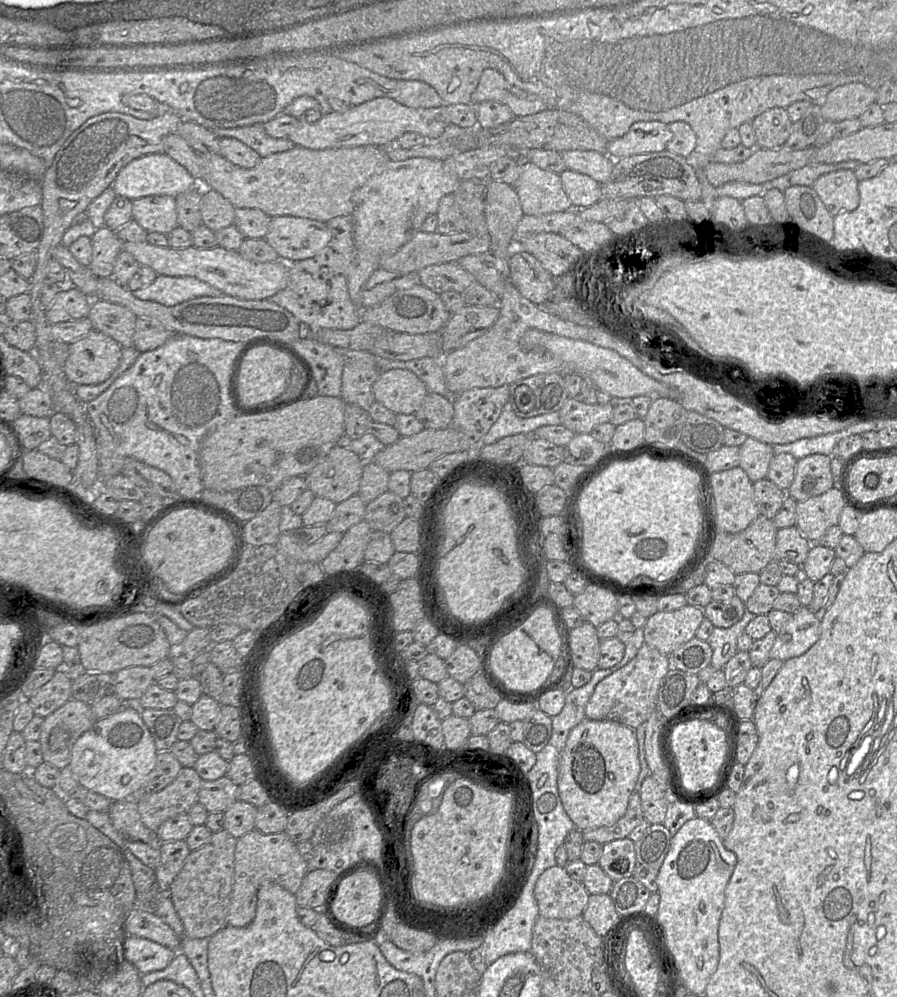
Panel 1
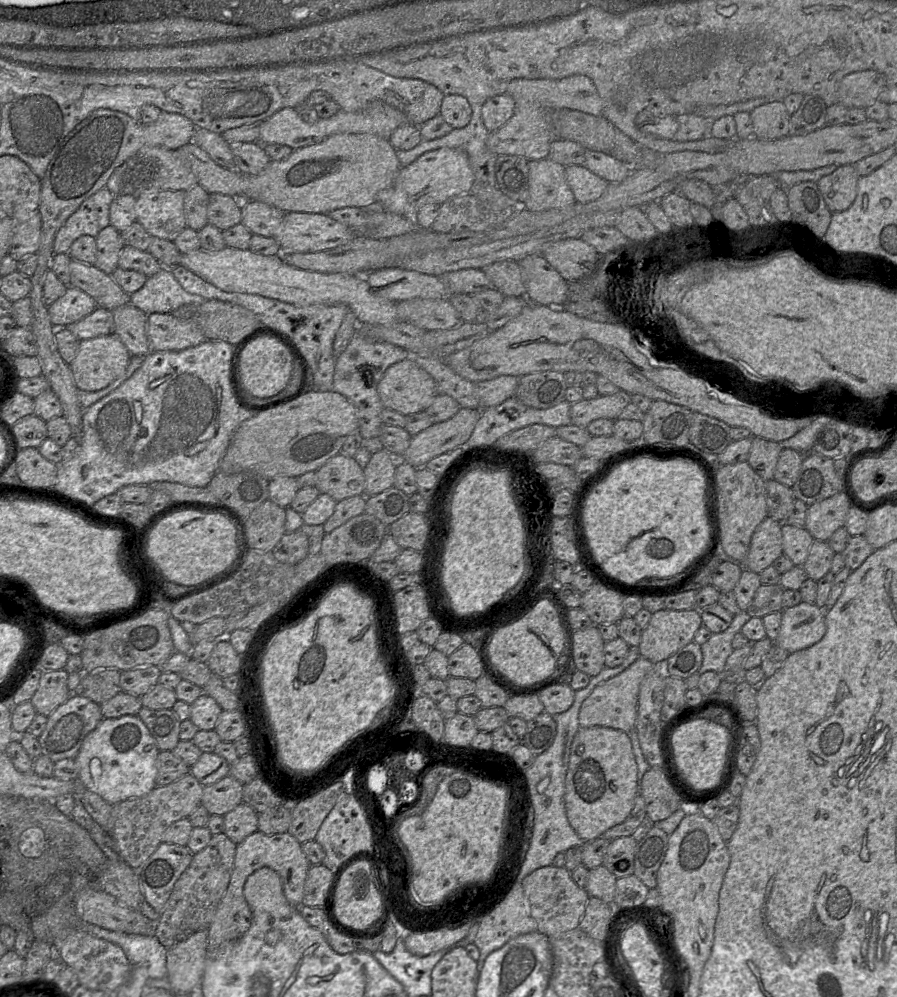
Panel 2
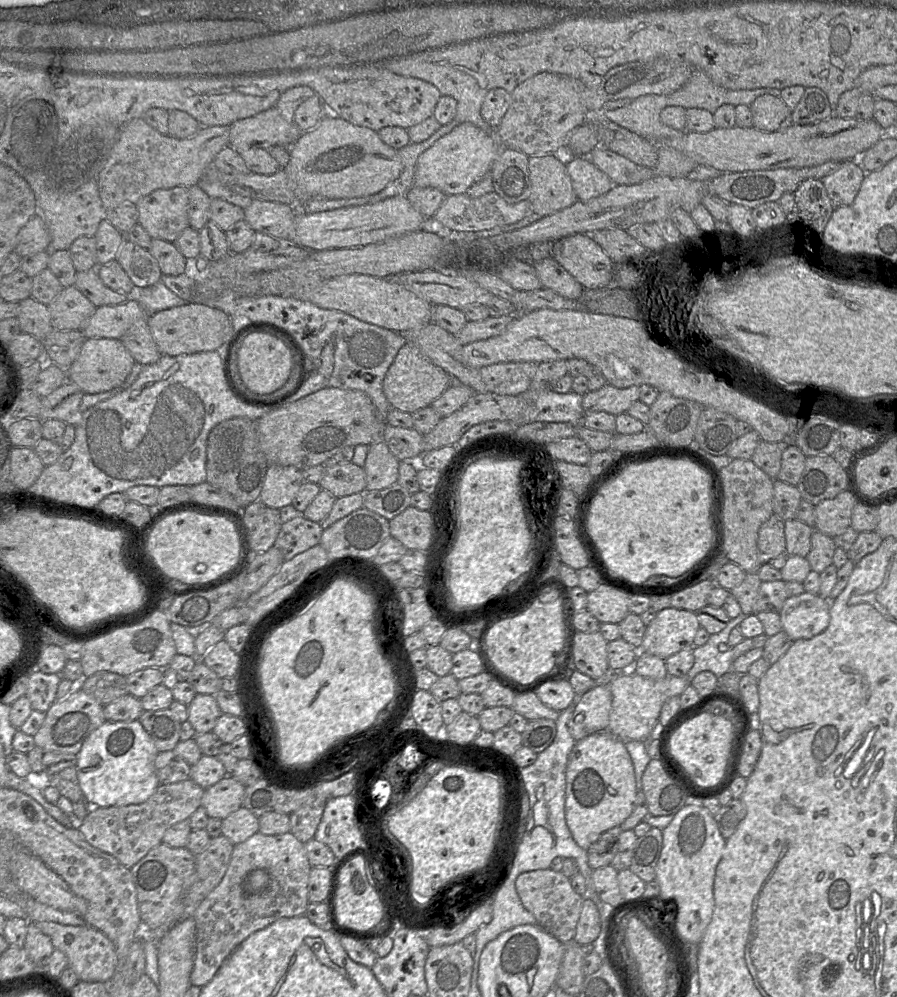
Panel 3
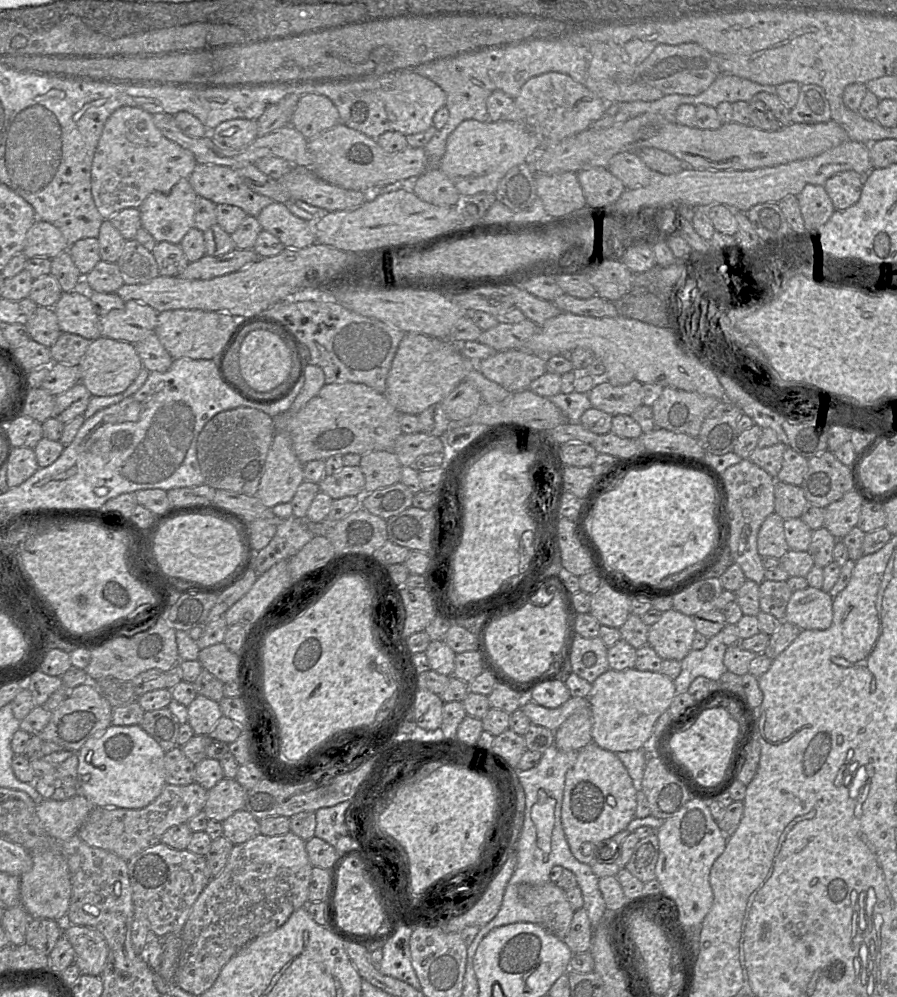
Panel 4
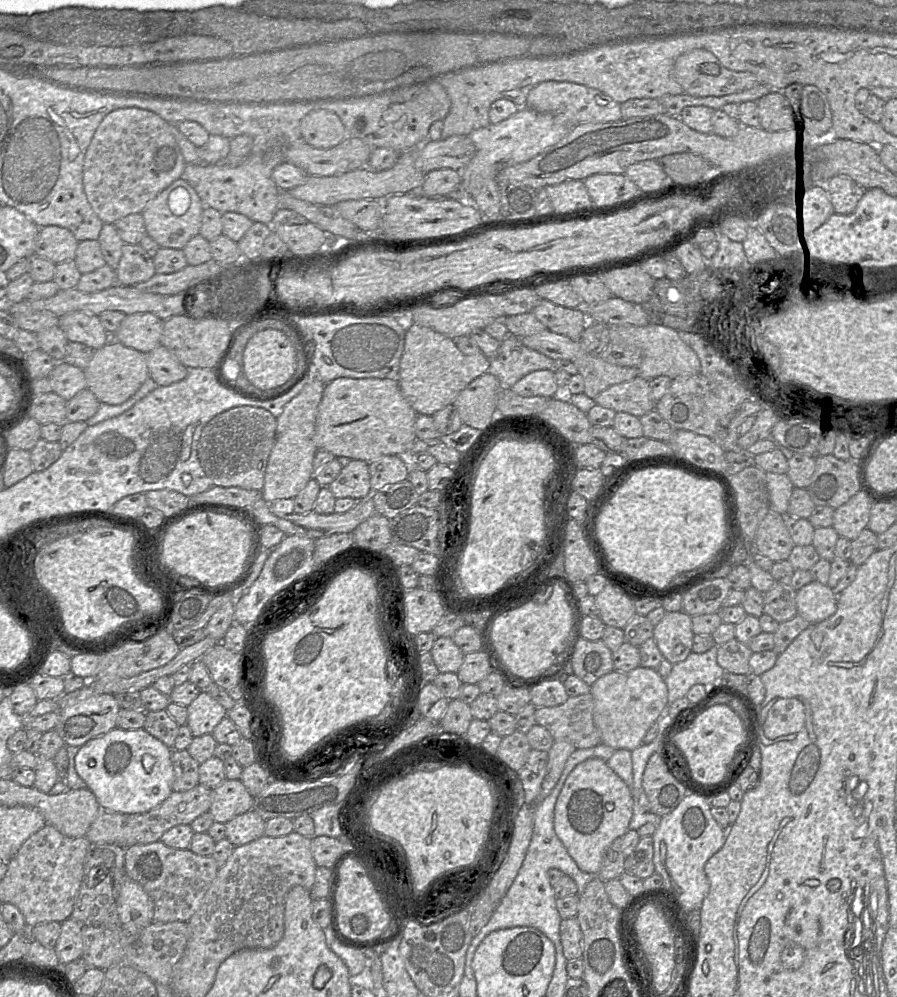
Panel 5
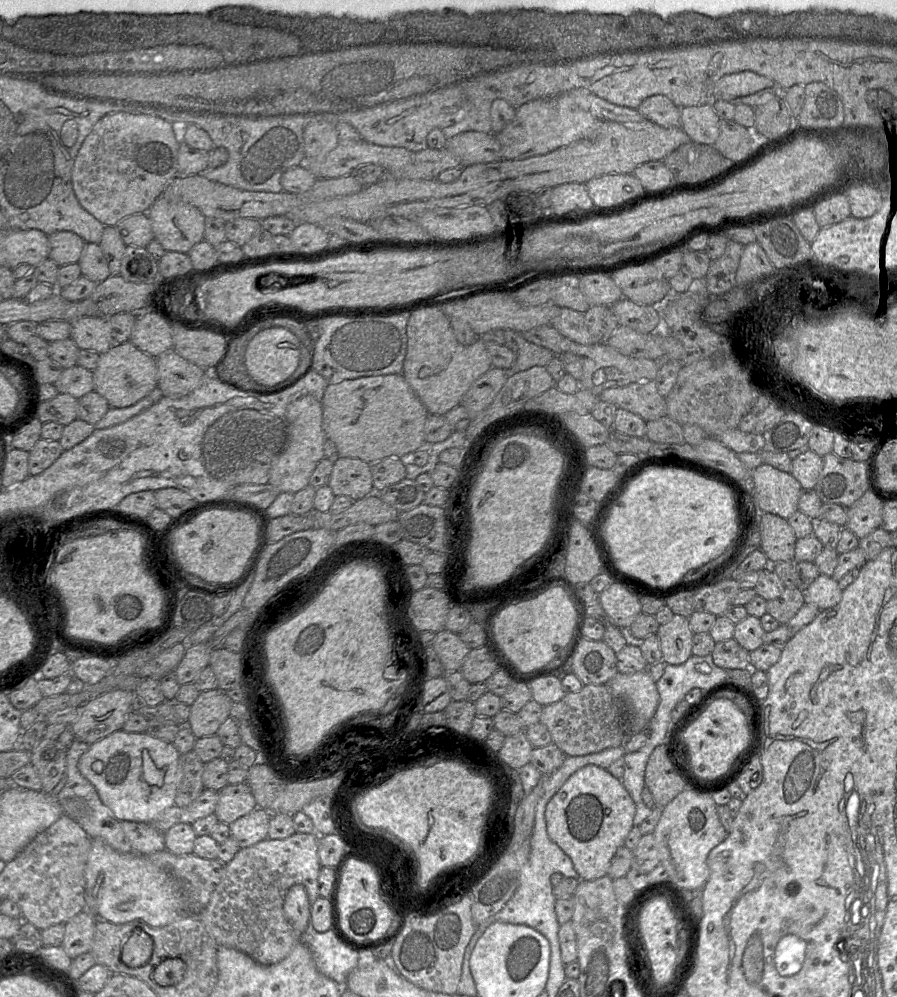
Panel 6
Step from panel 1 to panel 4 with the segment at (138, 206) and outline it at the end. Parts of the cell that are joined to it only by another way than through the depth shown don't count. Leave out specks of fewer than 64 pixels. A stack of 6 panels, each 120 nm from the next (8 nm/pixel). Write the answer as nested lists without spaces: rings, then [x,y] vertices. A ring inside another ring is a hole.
[[[187,179],[180,180],[169,193],[152,192],[138,208],[142,227],[156,242],[179,244],[194,227],[197,198]]]

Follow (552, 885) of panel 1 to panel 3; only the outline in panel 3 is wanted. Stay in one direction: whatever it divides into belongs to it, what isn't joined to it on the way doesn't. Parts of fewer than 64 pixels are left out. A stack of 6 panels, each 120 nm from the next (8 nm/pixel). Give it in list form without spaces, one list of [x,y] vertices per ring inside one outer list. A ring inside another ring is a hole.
[[[540,869],[524,872],[516,879],[516,891],[525,907],[537,920],[537,925],[561,943],[571,942],[583,905],[583,897],[577,894],[562,871]]]

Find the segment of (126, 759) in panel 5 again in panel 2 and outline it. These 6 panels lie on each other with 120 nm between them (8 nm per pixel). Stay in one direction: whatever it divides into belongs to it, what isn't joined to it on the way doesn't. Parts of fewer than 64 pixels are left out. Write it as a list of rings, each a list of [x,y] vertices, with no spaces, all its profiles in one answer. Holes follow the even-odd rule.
[[[138,715],[103,718],[98,726],[85,737],[75,757],[78,779],[85,789],[99,795],[105,802],[113,806],[128,799],[142,797],[156,787],[159,752],[154,738]]]

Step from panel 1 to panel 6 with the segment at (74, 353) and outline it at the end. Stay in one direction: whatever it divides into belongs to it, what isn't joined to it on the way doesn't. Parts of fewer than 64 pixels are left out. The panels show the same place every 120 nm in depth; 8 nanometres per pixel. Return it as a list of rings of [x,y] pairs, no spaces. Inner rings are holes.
[[[130,341],[114,344],[106,353],[100,354],[97,368],[93,371],[94,391],[101,395],[110,408],[126,408],[134,405],[157,387],[156,359],[139,350]]]

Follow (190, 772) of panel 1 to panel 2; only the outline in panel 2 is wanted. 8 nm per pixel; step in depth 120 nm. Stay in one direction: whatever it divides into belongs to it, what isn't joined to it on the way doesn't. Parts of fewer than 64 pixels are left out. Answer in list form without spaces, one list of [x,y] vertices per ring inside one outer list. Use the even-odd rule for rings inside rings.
[[[190,774],[183,776],[166,786],[156,786],[147,795],[128,799],[113,806],[113,829],[110,833],[114,842],[114,850],[121,860],[132,869],[140,868],[147,859],[157,850],[162,843],[165,831],[175,822],[188,818],[189,815],[201,804],[203,786]]]

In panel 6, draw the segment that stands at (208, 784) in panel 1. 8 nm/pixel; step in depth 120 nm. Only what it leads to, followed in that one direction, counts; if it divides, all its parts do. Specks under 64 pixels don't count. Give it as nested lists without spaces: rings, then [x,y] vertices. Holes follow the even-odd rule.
[[[247,782],[228,784],[219,792],[219,799],[214,814],[219,822],[232,824],[258,806]]]

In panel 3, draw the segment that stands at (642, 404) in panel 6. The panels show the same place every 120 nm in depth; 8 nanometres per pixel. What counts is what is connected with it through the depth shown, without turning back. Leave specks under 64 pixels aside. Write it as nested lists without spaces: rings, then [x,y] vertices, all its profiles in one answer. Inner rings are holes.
[[[605,384],[596,391],[583,395],[582,407],[585,413],[603,411],[612,415],[626,413],[631,404],[639,400],[640,388],[633,385],[627,388],[616,388]]]

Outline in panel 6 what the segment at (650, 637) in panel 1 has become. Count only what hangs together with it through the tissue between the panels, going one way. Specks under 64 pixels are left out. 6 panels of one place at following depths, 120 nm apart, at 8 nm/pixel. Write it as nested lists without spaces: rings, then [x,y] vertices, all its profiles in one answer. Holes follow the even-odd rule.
[[[673,615],[656,633],[665,664],[680,665],[692,656],[693,635],[689,618]]]

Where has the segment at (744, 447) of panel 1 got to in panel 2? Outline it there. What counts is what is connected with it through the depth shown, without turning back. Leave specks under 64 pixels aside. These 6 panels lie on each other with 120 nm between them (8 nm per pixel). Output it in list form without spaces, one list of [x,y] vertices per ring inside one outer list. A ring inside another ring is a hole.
[[[753,437],[747,462],[763,480],[772,480],[782,449],[779,442]]]

